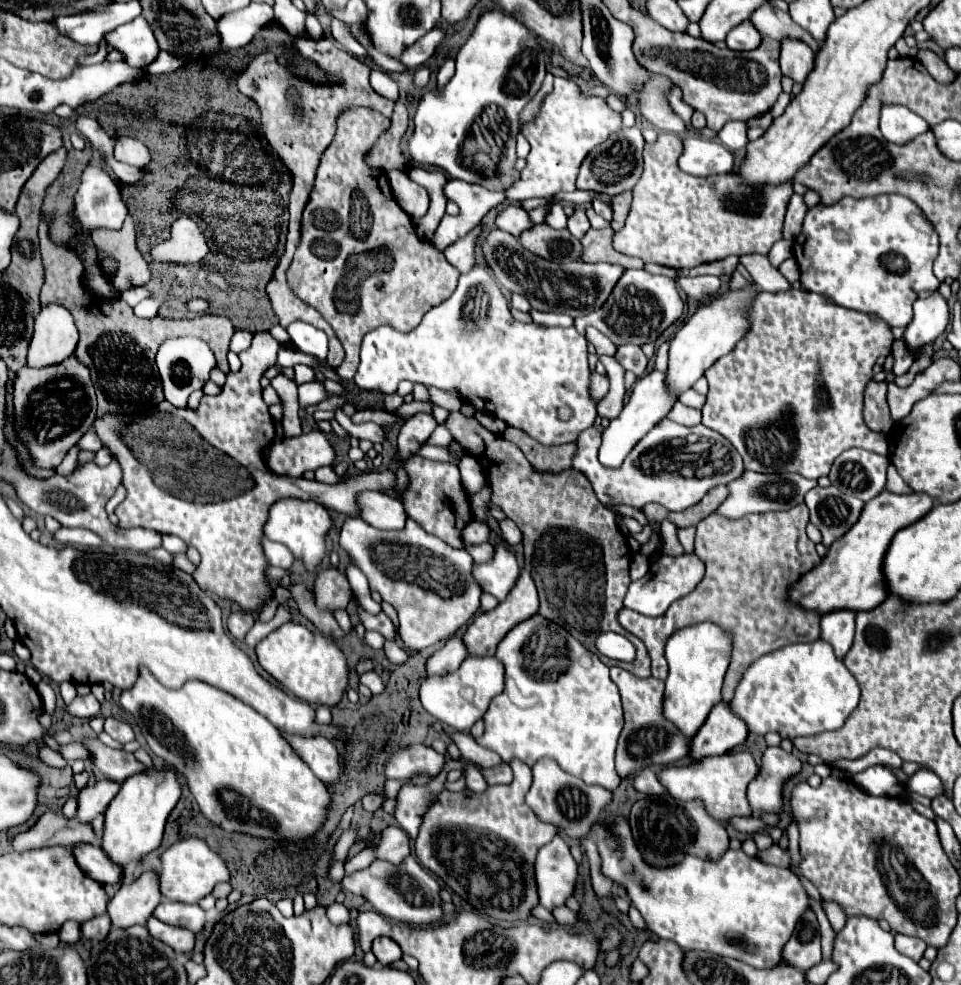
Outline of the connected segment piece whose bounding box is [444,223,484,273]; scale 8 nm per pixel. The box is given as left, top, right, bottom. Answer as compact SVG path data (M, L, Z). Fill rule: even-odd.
M478 223L478 227L470 229L462 239L454 241L448 249L444 249L446 259L460 269L460 273L468 273L474 265L474 247L478 239L484 235L484 223Z

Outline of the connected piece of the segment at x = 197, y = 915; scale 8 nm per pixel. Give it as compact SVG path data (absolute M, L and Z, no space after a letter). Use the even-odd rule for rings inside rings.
M162 901L154 909L154 917L158 917L162 923L176 925L176 927L186 927L194 933L198 933L206 923L206 913L198 905L172 903L172 901Z

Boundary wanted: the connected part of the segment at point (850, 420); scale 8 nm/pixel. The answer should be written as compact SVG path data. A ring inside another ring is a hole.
M798 287L778 293L758 293L750 321L750 331L734 351L706 369L704 375L710 391L702 407L702 423L736 447L746 469L756 473L798 473L806 479L820 479L830 473L834 459L846 449L862 447L878 455L888 455L886 435L868 429L862 417L864 387L872 379L872 367L878 357L892 353L894 335L886 321L832 305L822 295Z

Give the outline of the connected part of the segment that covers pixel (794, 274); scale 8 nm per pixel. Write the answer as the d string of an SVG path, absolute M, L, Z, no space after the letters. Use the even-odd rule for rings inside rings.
M790 257L784 261L778 269L790 283L799 281L800 269L794 257Z

